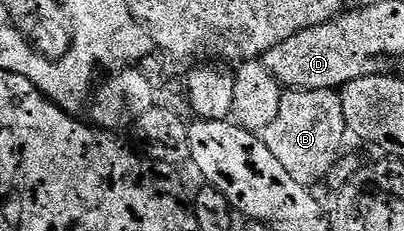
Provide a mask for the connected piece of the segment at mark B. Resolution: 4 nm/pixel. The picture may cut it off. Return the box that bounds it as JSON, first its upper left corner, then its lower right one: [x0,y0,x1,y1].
[262,88,346,187]

